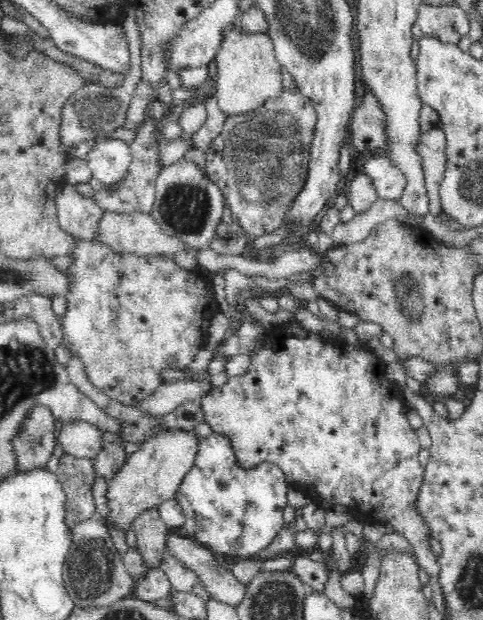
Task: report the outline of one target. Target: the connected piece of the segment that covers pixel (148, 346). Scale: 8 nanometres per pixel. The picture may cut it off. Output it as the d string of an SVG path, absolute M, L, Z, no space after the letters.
M62 183L57 186L54 194L54 211L60 229L72 239L72 247L69 251L69 266L65 267L64 277L66 280L65 310L63 314L57 316L61 329L61 344L63 348L69 350L70 358L77 358L83 363L83 372L87 375L87 380L99 388L105 396L111 400L122 403L127 407L141 408L146 401L156 394L159 388L167 385L167 378L163 378L163 370L184 370L189 368L197 356L197 352L209 344L209 328L211 328L211 317L219 311L212 289L211 274L203 272L200 267L193 270L185 270L179 267L173 260L174 255L168 252L148 252L136 253L127 249L114 249L111 243L107 243L101 236L101 222L104 219L104 210L99 208L90 198L87 198L75 191L75 187Z

